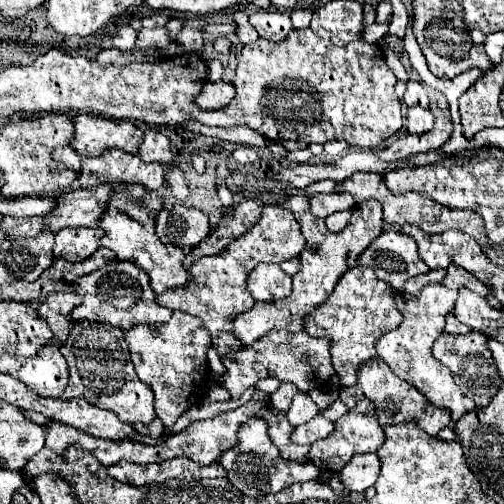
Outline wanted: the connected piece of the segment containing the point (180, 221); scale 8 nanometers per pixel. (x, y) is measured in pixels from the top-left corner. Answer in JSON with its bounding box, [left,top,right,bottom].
[157,205,211,249]

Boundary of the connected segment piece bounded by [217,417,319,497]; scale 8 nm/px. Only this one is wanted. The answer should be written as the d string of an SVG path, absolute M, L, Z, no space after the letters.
M251 417L247 423L243 423L237 431L239 443L219 457L219 465L227 471L227 479L231 485L235 485L241 493L253 495L253 497L263 497L267 493L277 493L293 483L303 483L303 481L313 481L319 477L319 469L313 463L297 463L281 457L279 449L269 437L269 425L261 417Z

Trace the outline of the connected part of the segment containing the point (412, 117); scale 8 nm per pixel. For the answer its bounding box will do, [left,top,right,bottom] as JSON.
[407,107,433,135]

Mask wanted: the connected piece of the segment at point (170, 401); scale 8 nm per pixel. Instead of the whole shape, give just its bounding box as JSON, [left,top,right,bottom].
[125,311,211,427]

